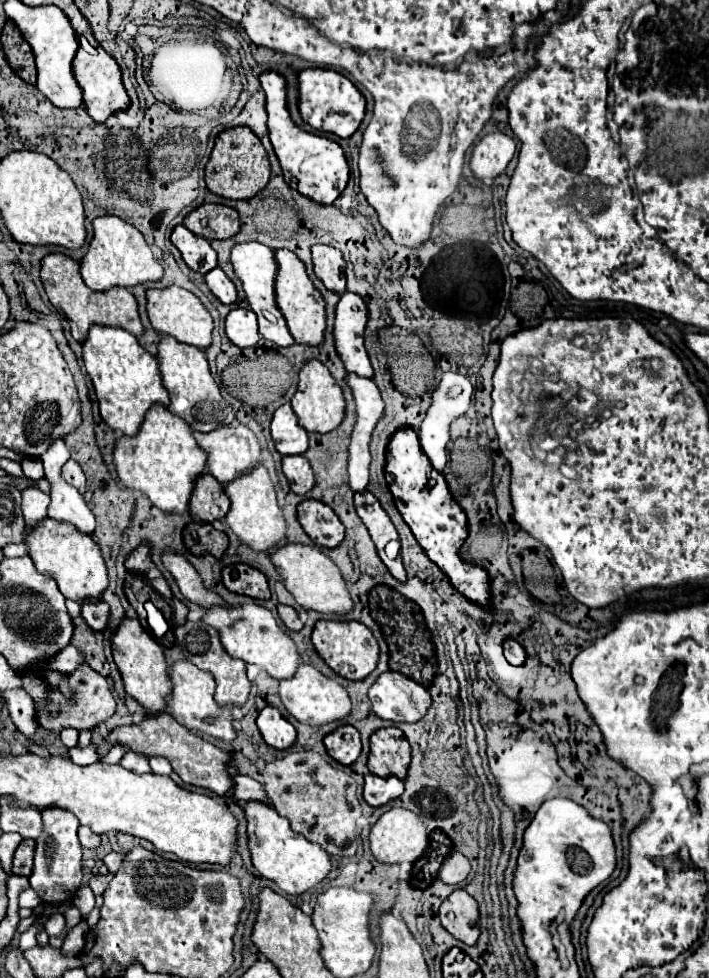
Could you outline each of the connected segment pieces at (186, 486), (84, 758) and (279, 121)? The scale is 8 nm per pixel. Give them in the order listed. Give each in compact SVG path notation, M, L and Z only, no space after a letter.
M154 403L144 423L132 437L118 437L114 443L114 465L120 483L126 489L142 491L162 511L188 511L188 499L198 475L204 473L206 455L192 437L192 429L182 417Z
M88 745L88 747L84 747L84 749L72 747L72 749L68 749L68 757L70 757L70 761L76 763L76 765L92 765L92 763L98 761L96 747L92 747L92 745Z
M272 71L264 73L264 75L260 75L260 83L266 93L270 141L274 145L276 157L282 165L286 183L292 189L296 189L298 193L302 193L304 197L308 197L320 205L332 205L336 201L336 197L344 191L348 177L350 177L350 169L348 169L342 147L332 139L312 135L312 133L294 125L294 121L290 119L288 109L286 109L286 85L284 85L282 75L272 73Z

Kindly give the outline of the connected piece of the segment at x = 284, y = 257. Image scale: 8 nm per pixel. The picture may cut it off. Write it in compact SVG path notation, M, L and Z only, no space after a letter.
M274 249L274 259L278 263L278 275L276 275L276 305L282 311L288 329L296 343L306 345L318 345L324 335L326 327L326 313L324 313L324 299L314 289L312 281L306 275L304 263L292 253L290 249Z

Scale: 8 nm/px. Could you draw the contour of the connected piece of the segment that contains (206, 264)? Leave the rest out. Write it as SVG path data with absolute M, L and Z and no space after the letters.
M184 225L174 227L172 243L182 253L182 259L192 271L198 271L204 275L216 267L216 251L210 247L208 239L194 235Z

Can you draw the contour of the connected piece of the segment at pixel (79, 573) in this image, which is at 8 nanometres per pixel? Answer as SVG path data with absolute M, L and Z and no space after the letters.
M44 517L34 527L26 527L24 545L28 547L28 555L34 561L36 569L40 573L50 575L58 583L66 599L72 599L72 601L100 599L102 591L108 587L106 565L104 565L104 559L100 557L98 545L90 535L82 531L74 531L70 523Z

